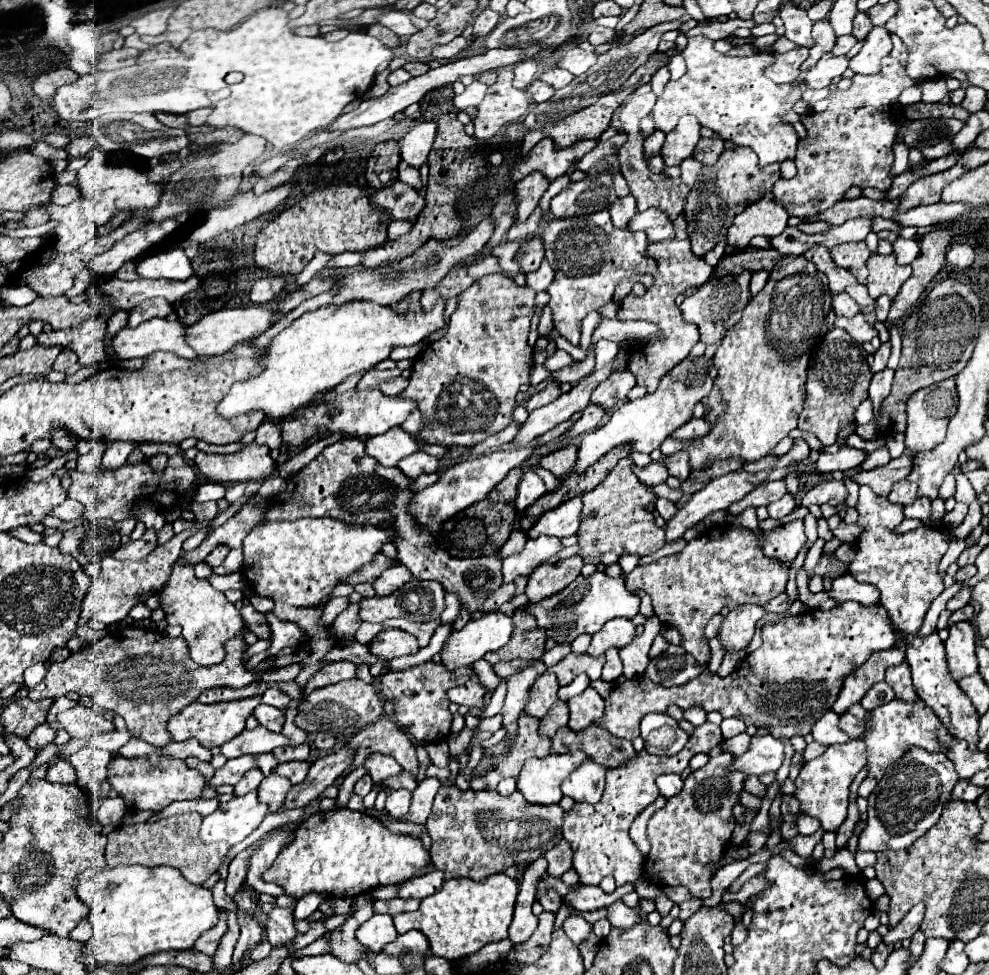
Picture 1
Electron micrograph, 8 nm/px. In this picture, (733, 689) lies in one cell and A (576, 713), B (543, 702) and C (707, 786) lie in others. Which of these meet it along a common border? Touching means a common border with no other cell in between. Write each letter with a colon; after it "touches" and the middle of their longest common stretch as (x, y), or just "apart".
A: touches (603, 713)
B: apart
C: apart

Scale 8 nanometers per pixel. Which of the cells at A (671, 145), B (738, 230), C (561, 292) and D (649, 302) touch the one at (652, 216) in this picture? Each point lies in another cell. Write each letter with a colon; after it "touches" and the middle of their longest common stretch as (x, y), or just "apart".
A: apart
B: apart
C: touches (642, 231)
D: touches (661, 240)

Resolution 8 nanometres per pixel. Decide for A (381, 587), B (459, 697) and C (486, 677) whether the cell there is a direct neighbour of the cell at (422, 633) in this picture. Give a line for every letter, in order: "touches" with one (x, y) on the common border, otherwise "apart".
A: apart
B: apart
C: apart

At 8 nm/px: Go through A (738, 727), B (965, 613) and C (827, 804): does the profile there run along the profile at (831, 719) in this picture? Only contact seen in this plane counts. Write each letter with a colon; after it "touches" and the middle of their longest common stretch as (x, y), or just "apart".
A: apart
B: apart
C: touches (839, 743)

